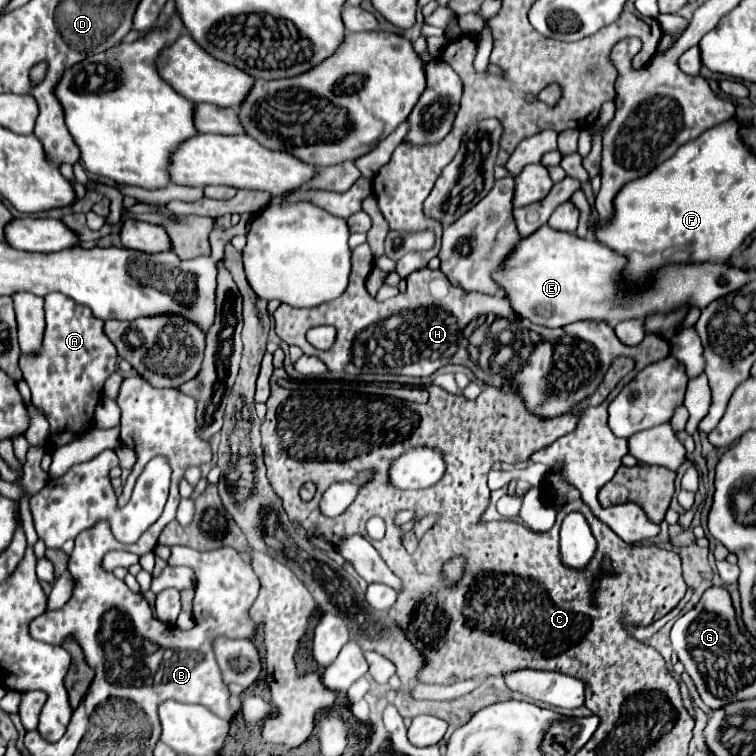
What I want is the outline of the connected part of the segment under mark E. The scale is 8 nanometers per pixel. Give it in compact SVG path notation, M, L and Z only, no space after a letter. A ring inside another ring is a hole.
M543 225L537 229L533 235L521 239L519 247L513 249L513 253L507 257L507 263L503 265L501 271L497 271L495 281L503 287L505 295L509 297L513 309L517 315L527 317L535 325L545 325L545 327L565 327L575 321L627 321L635 317L647 317L653 313L671 313L677 311L679 307L697 307L703 309L711 301L737 291L743 287L743 283L749 283L753 277L751 269L745 267L735 267L731 261L707 261L703 265L695 263L671 263L665 267L659 267L649 275L649 281L645 287L633 285L627 275L625 275L627 259L611 251L607 245L591 239L591 237L577 237L575 233L565 233L551 229L549 225Z

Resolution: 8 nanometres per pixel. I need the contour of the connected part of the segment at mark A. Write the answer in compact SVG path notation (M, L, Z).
M51 293L45 297L45 321L47 327L39 353L23 353L19 367L31 389L33 405L43 409L51 425L47 443L57 449L79 439L79 435L91 427L85 423L95 419L103 383L115 371L117 349L103 333L103 321L91 315L89 307L77 305L65 295Z

